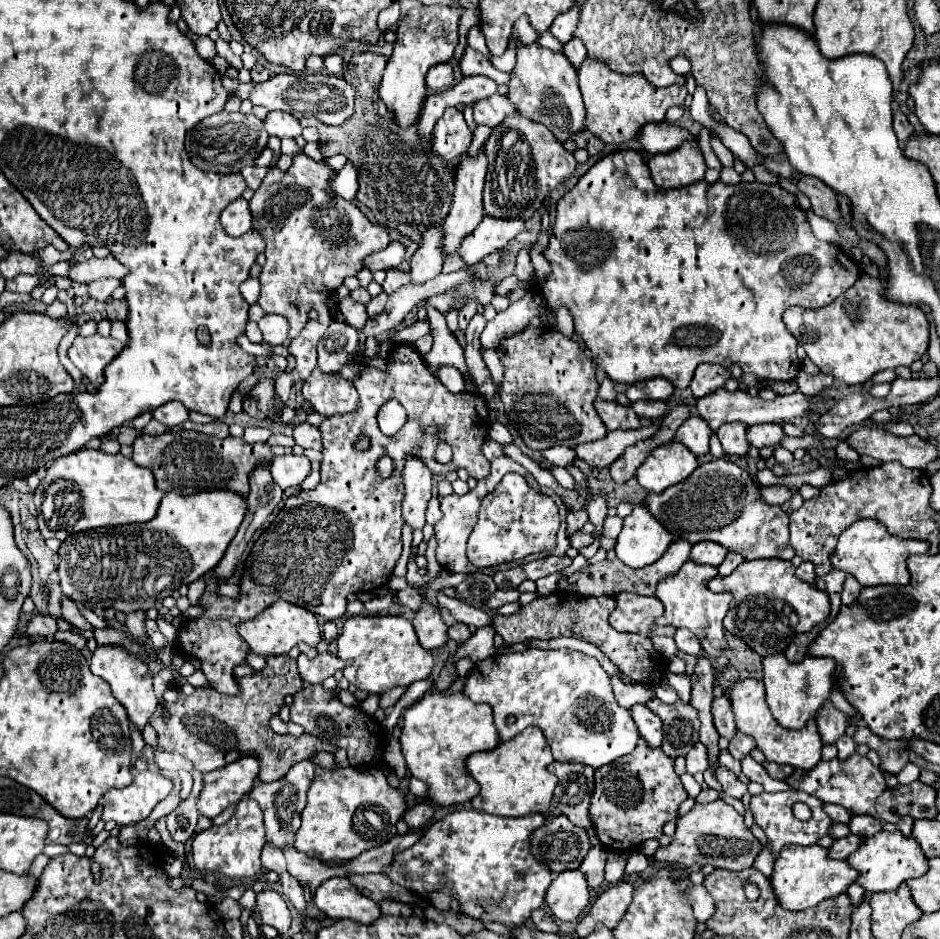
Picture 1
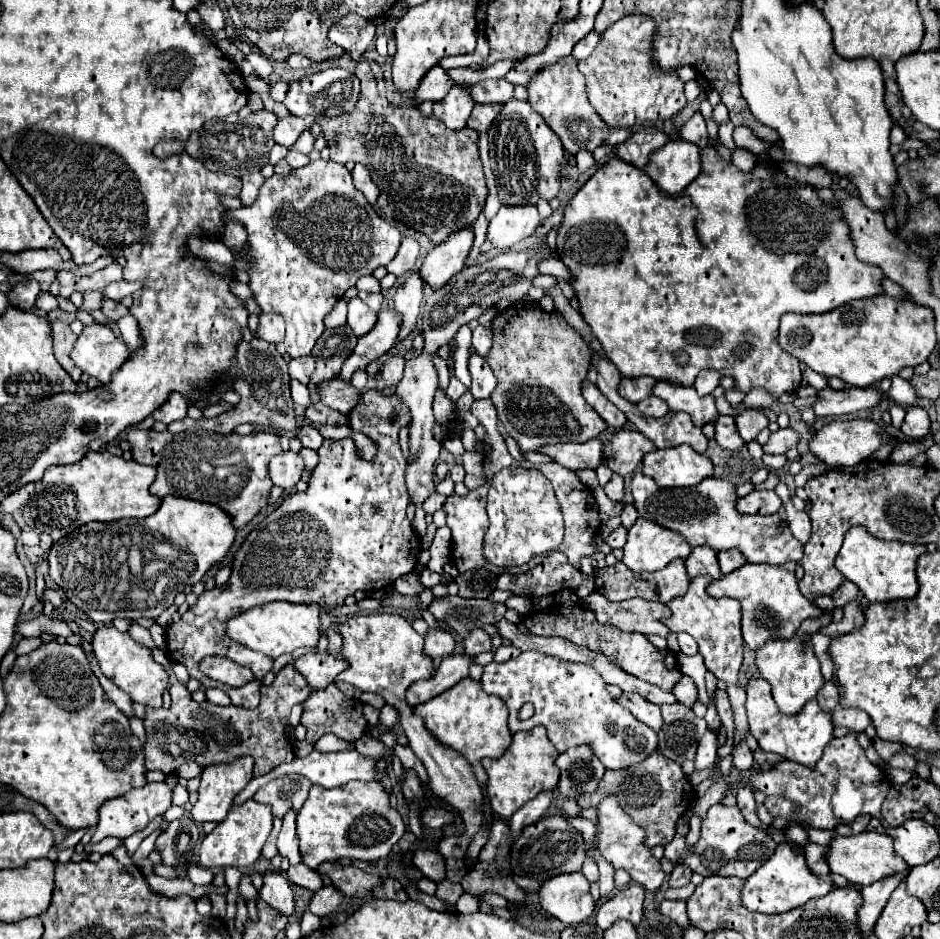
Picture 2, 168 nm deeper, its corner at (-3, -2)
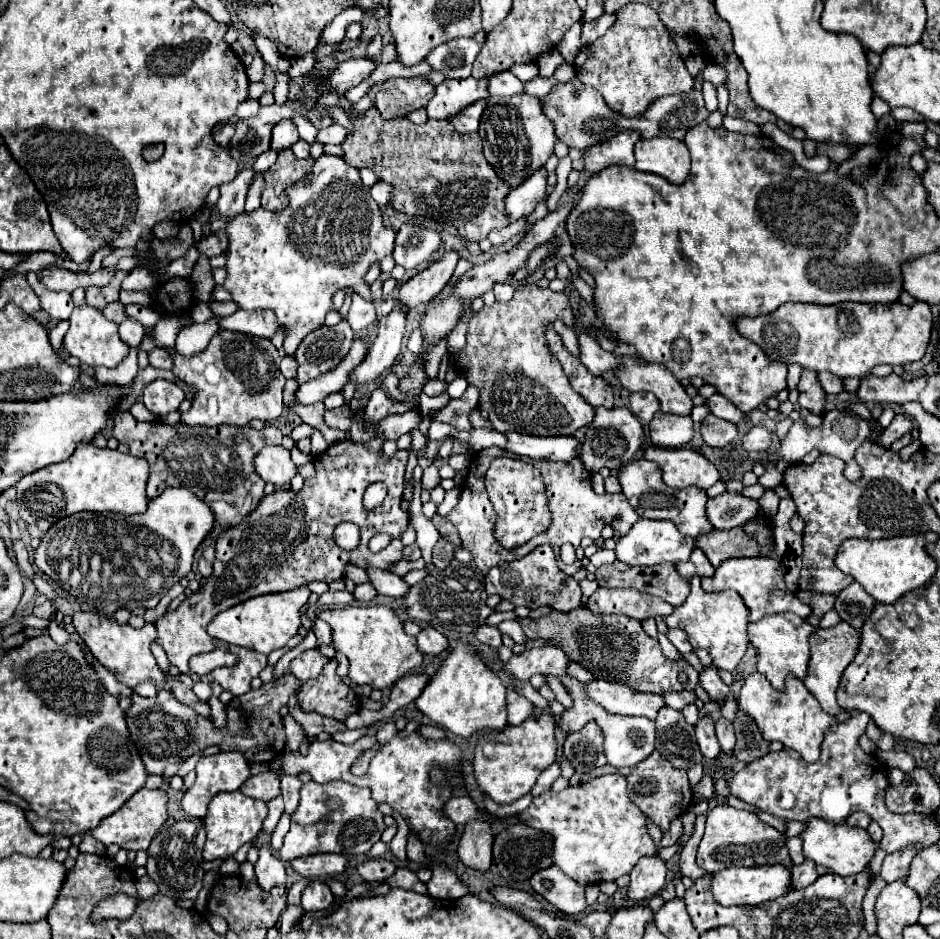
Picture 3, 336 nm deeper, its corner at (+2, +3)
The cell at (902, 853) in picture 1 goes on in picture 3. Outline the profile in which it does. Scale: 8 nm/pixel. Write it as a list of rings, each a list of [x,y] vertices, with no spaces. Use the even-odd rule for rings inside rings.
[[[820,818],[808,820],[808,830],[802,834],[802,842],[804,842],[806,858],[810,858],[814,864],[822,864],[830,868],[834,874],[840,874],[840,876],[862,872],[878,848],[878,844],[868,836],[864,828],[856,828],[848,824],[830,824]]]

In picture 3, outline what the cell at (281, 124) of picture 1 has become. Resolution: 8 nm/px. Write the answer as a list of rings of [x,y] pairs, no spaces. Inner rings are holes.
[[[280,120],[272,130],[270,146],[272,146],[272,150],[280,152],[284,148],[290,148],[296,140],[298,140],[298,130],[296,130],[294,122],[292,120]]]

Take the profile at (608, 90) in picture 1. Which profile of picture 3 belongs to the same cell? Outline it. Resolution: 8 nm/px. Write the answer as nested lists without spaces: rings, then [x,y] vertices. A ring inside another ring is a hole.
[[[626,4],[616,12],[616,24],[594,44],[584,46],[574,60],[576,76],[596,88],[606,104],[626,118],[640,116],[656,98],[690,92],[694,78],[688,74],[678,46],[656,10],[644,4]]]

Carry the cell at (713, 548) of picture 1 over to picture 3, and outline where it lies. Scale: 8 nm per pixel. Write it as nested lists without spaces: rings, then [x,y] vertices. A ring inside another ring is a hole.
[[[694,548],[694,550],[692,550],[690,560],[676,564],[676,570],[678,570],[678,574],[680,574],[684,580],[690,580],[692,576],[700,576],[700,578],[702,578],[702,576],[714,576],[714,566],[712,566],[710,560],[704,556],[704,552],[700,552],[700,548]]]

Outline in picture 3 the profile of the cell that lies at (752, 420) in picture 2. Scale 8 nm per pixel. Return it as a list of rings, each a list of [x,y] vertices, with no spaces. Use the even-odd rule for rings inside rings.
[[[720,394],[710,396],[710,398],[708,398],[708,406],[710,406],[710,410],[712,410],[714,416],[724,418],[724,420],[728,420],[728,422],[732,422],[732,424],[740,424],[740,422],[748,420],[748,416],[746,416],[744,412],[740,412],[730,400],[726,400],[726,398],[720,396]]]

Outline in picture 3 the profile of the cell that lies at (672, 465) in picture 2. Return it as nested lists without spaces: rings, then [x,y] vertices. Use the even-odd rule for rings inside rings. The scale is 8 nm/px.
[[[648,446],[644,458],[654,462],[662,470],[662,480],[670,488],[688,488],[698,486],[708,490],[714,482],[720,480],[716,466],[704,458],[700,452],[690,448],[658,448]]]

